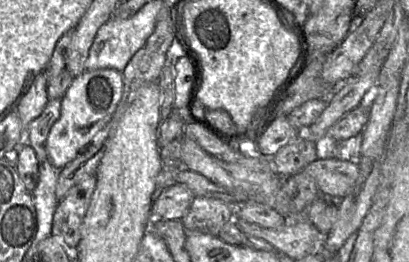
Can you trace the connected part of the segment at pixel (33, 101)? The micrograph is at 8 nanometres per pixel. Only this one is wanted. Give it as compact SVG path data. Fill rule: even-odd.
M40 72L33 80L29 90L27 93L21 98L20 102L18 103L16 112L21 120L22 127L24 129L24 136L25 136L25 131L28 125L30 124L31 121L36 119L44 110L48 99L47 95L47 85L48 85L48 80L47 76L45 75L45 72Z

